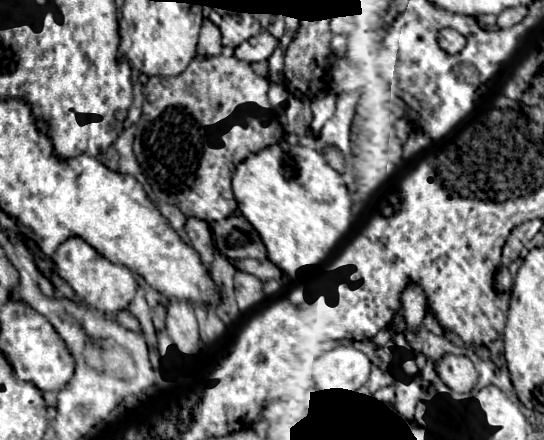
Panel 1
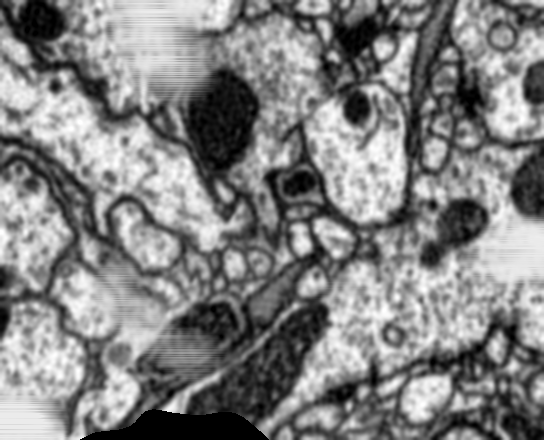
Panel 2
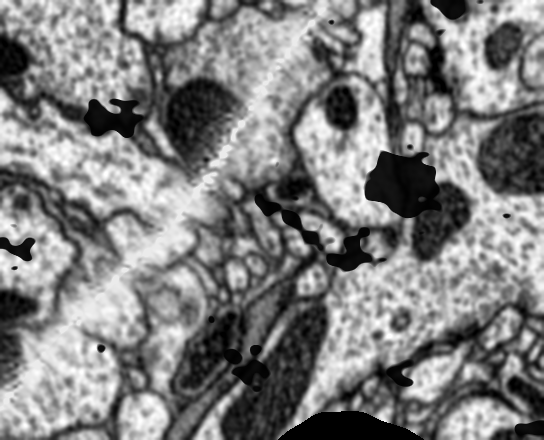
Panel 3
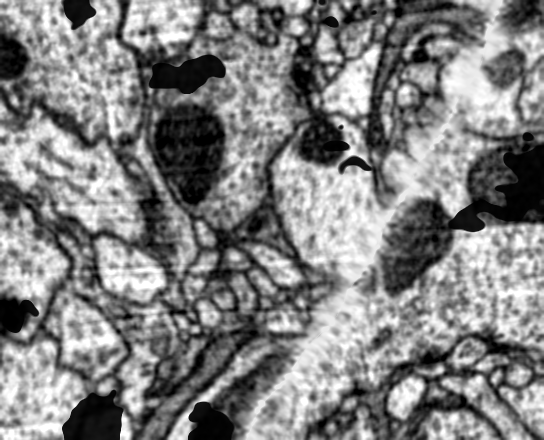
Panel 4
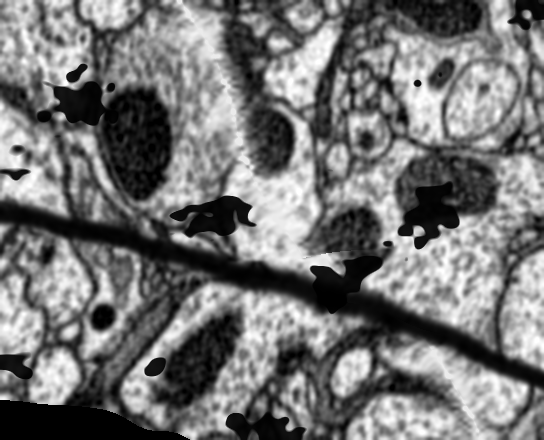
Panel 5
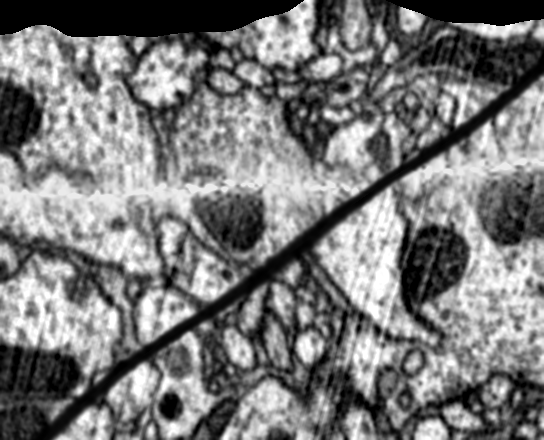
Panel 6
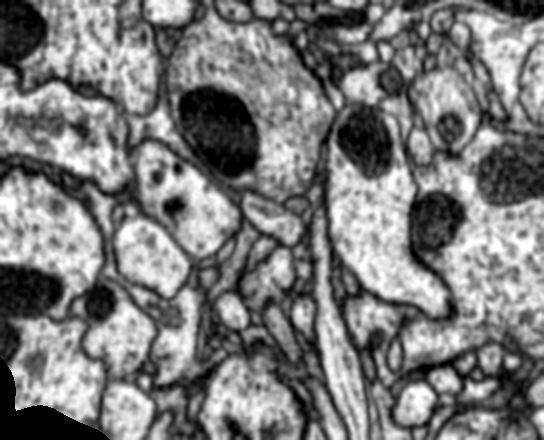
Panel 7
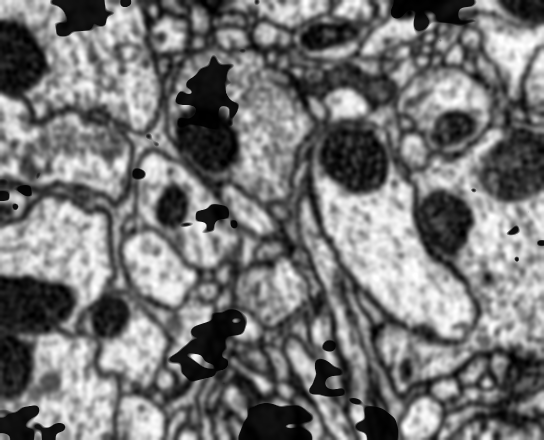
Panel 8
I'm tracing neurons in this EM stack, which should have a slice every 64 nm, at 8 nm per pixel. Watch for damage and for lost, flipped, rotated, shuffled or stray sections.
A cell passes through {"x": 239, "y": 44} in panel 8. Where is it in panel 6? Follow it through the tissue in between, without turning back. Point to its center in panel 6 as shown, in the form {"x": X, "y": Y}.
{"x": 226, "y": 83}

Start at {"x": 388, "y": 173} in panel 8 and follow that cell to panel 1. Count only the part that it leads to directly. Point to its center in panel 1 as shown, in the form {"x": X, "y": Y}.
{"x": 292, "y": 199}

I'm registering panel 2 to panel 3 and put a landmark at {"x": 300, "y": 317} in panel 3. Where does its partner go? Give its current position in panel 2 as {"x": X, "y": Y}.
{"x": 295, "y": 317}

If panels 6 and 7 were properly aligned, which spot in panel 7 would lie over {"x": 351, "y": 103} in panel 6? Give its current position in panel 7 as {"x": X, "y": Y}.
{"x": 368, "y": 34}

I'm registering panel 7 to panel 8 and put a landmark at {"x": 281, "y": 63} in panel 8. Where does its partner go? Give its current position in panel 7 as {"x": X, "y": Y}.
{"x": 284, "y": 44}

